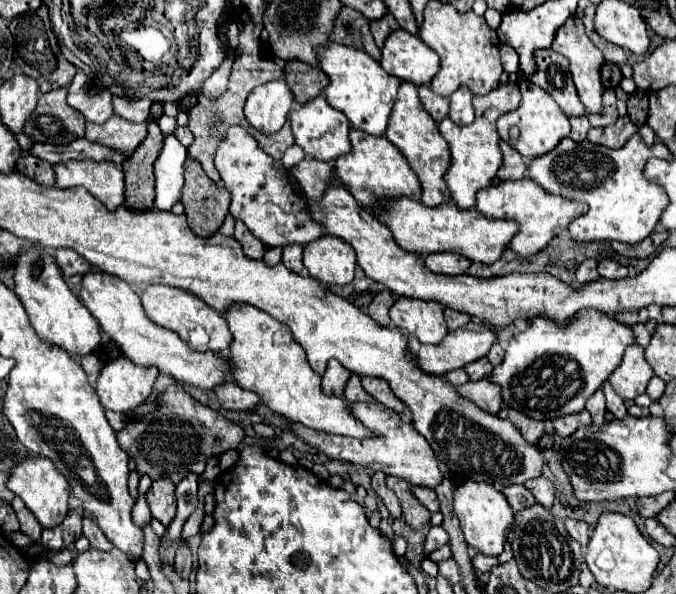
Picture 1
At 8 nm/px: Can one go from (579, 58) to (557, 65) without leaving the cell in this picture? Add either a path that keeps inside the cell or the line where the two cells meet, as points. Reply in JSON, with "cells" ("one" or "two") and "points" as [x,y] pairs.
{"cells":"two","points":[[551,48],[555,52],[567,57],[570,73],[580,101],[586,108],[586,114]]}

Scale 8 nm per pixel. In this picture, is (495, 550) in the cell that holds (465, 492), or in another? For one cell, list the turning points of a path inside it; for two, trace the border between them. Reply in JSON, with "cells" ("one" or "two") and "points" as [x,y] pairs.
{"cells":"one","points":[[497,543]]}

